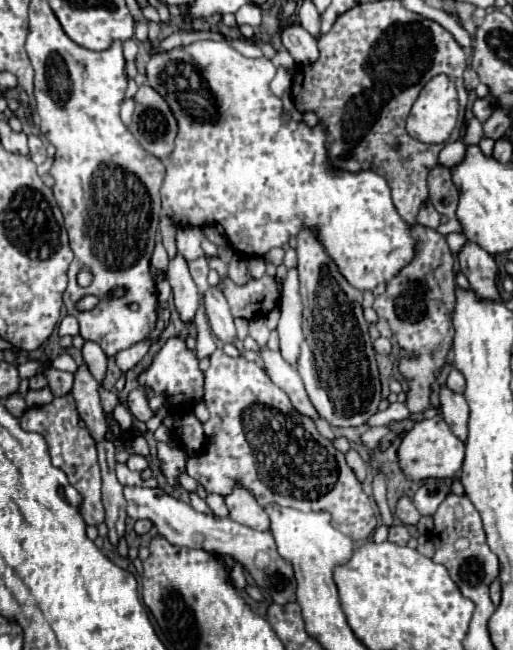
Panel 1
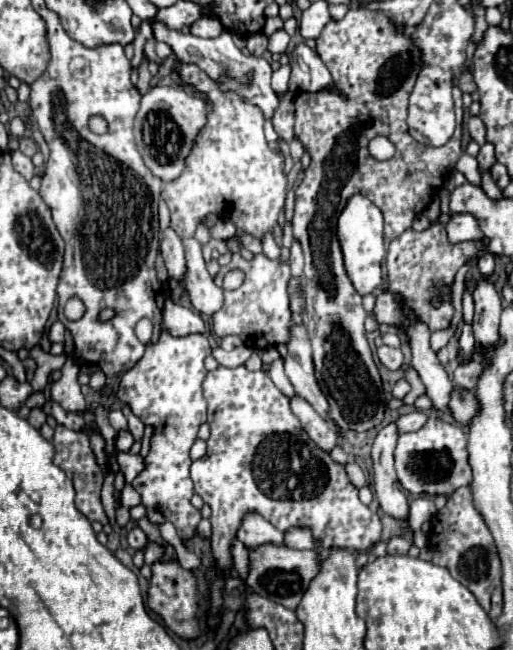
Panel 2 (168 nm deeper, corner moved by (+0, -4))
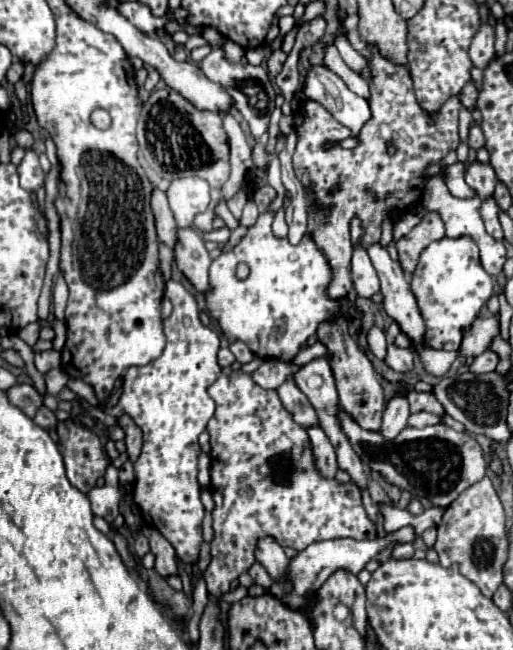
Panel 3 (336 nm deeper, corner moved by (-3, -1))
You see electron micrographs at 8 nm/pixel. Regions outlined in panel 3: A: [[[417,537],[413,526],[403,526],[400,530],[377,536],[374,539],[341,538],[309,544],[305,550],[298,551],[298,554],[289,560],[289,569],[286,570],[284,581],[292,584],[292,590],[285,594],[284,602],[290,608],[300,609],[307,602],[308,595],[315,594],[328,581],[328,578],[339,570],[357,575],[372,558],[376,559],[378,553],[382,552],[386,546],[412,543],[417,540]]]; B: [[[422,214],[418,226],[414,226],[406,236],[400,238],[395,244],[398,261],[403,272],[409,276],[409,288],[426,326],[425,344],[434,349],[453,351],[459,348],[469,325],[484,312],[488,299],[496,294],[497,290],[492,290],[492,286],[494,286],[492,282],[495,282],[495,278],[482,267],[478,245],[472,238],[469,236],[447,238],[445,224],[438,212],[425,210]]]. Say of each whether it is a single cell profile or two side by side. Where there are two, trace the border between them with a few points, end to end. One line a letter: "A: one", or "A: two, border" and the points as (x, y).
A: one
B: two, border (444, 234), (440, 239), (432, 241), (419, 254), (415, 268), (410, 276)

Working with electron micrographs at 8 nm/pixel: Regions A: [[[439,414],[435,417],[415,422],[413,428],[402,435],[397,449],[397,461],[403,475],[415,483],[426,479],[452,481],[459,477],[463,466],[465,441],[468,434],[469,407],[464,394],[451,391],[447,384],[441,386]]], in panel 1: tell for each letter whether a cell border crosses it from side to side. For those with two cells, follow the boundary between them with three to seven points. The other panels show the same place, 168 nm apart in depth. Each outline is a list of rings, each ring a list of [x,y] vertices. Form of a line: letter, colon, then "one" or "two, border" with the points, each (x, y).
A: two, border (439, 412), (450, 430), (464, 442)

